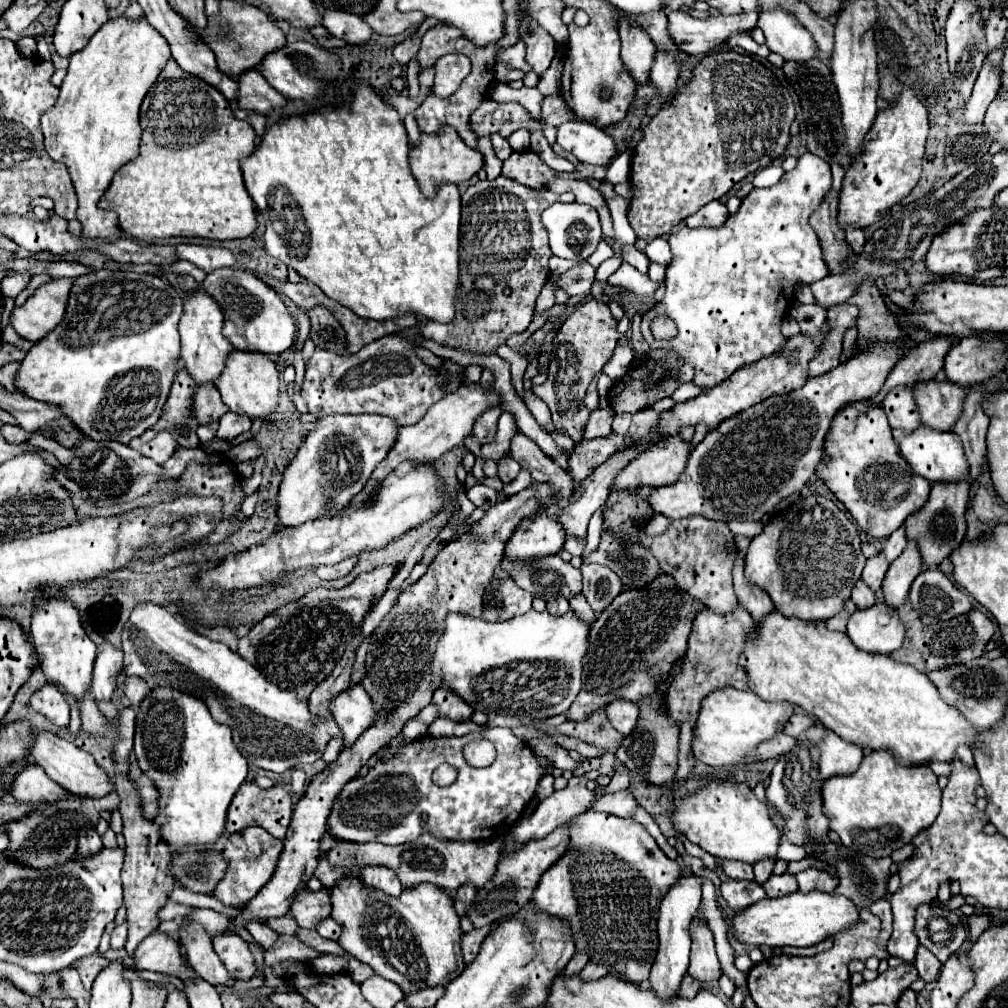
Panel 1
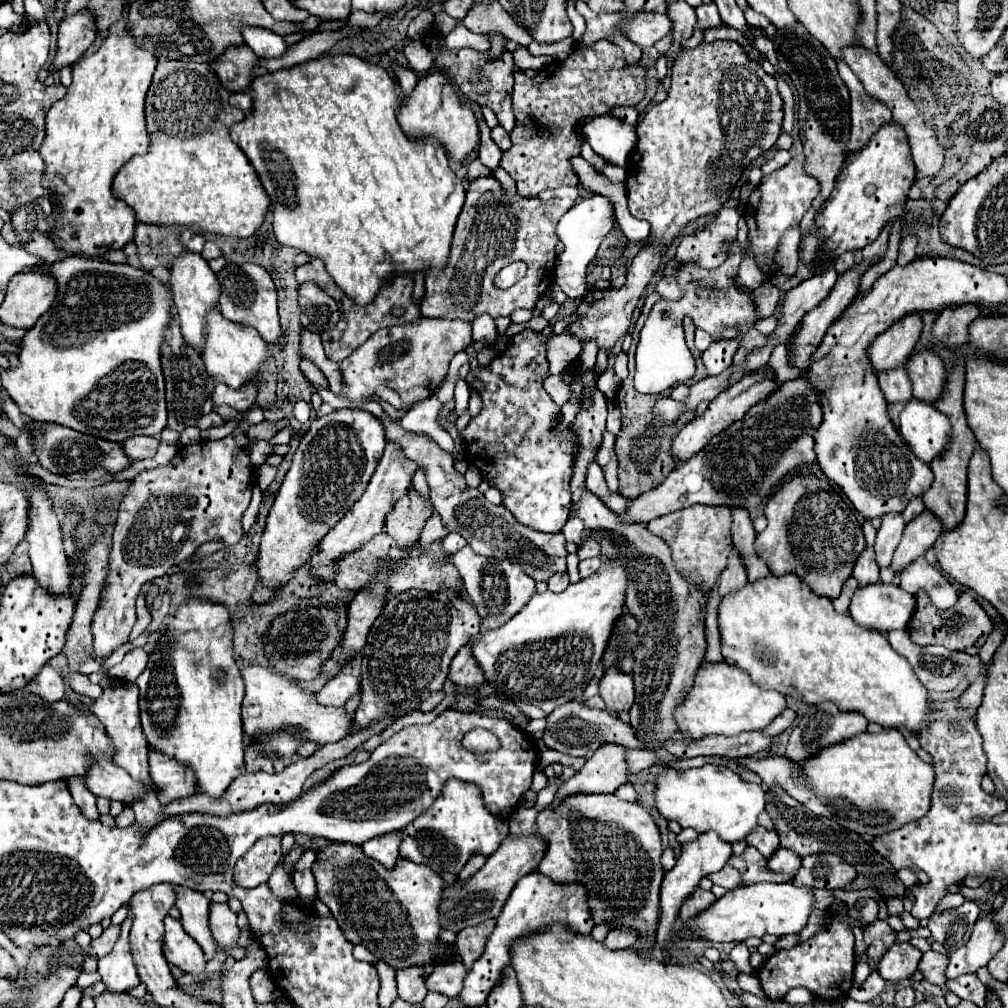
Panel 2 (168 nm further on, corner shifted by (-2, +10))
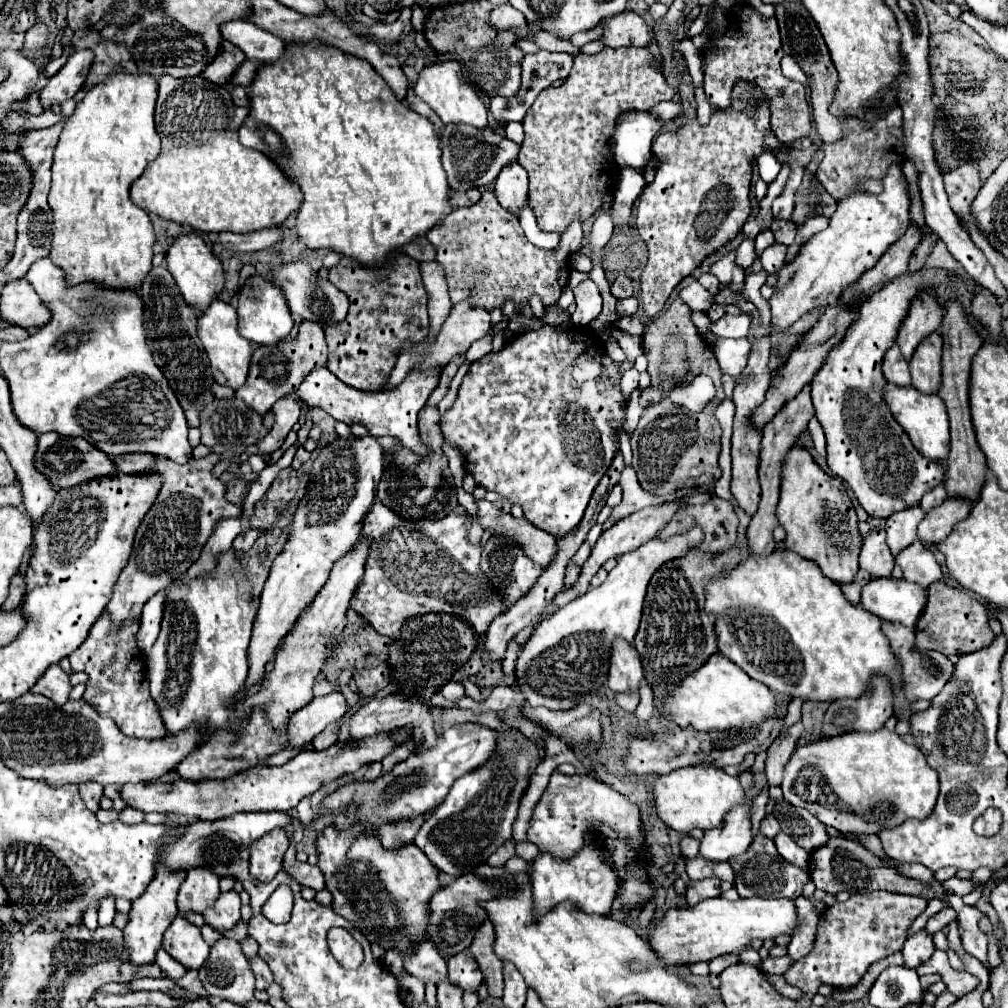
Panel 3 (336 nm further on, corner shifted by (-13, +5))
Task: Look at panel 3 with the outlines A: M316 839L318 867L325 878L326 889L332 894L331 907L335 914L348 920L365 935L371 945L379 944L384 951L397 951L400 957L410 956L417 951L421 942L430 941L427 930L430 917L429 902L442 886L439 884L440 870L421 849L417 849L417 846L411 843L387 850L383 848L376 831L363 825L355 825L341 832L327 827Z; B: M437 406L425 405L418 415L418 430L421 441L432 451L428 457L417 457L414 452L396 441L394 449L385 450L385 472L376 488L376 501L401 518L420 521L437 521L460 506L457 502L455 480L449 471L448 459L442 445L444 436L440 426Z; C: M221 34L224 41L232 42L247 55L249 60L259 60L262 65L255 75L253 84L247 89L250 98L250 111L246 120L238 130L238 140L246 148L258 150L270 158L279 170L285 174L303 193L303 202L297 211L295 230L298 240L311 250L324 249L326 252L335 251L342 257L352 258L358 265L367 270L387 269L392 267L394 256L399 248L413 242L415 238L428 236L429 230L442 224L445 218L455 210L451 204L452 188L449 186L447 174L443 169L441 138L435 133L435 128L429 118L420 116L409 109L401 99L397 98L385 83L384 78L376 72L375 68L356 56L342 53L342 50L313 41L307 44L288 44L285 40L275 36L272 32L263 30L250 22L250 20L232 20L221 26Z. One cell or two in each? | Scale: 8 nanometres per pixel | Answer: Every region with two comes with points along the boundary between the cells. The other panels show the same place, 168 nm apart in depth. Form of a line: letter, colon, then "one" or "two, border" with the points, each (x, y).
A: one
B: one
C: two, border (287, 43), (283, 56), (271, 63), (262, 63)

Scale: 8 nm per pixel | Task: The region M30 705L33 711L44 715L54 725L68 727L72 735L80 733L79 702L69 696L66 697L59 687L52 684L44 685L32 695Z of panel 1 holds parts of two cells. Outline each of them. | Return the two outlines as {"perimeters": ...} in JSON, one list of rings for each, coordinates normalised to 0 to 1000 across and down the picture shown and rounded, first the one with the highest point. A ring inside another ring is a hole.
{"perimeters":[[[[52,679],[44,680],[42,684],[38,684],[32,689],[30,699],[33,705],[44,709],[54,719],[67,721],[70,712],[70,700],[59,682]]],[[[66,690],[66,696],[70,700],[70,712],[67,718],[67,725],[71,729],[79,727],[80,724],[80,709],[78,707],[78,696],[75,696],[74,693]]]]}

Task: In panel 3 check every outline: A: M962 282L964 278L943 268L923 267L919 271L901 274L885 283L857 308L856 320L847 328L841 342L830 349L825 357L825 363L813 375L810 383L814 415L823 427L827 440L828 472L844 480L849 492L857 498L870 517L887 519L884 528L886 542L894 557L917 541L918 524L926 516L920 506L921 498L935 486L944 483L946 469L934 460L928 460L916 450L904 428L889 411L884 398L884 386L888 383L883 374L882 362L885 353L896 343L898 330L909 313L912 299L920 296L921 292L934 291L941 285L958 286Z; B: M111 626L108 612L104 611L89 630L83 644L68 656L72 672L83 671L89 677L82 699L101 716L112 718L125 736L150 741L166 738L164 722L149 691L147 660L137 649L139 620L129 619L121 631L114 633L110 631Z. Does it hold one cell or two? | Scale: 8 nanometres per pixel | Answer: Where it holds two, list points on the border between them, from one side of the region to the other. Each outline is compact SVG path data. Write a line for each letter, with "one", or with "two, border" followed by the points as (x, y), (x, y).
A: two, border (919, 505), (916, 504), (893, 512), (886, 518)
B: one

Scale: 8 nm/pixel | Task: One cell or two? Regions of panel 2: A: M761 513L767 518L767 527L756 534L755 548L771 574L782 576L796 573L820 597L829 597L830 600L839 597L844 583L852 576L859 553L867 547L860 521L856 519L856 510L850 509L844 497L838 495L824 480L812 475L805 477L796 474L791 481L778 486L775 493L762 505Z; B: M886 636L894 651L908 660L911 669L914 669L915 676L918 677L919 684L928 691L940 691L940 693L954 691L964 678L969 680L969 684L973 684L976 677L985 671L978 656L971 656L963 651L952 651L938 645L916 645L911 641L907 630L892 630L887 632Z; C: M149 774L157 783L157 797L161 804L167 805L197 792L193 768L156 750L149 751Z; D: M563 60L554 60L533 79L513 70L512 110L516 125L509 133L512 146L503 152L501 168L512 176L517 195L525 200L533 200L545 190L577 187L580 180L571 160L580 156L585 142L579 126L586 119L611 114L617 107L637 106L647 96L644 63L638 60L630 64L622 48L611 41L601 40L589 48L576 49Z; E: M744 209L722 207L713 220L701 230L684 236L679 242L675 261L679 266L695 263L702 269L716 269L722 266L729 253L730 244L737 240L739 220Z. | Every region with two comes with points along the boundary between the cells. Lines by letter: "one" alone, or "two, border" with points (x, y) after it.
A: one
B: one
C: one
D: one
E: one

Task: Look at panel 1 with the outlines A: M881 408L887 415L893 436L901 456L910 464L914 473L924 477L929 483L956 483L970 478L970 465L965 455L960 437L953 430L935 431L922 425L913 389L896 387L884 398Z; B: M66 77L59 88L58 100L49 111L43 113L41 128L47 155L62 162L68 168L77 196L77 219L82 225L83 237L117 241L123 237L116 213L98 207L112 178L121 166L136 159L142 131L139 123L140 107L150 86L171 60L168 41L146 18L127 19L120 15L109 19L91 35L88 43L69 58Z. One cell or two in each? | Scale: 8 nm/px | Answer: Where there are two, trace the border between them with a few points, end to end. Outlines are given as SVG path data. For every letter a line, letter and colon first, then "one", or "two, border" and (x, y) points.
A: two, border (921, 424), (916, 430), (911, 432), (904, 432), (899, 429), (893, 430)
B: one

